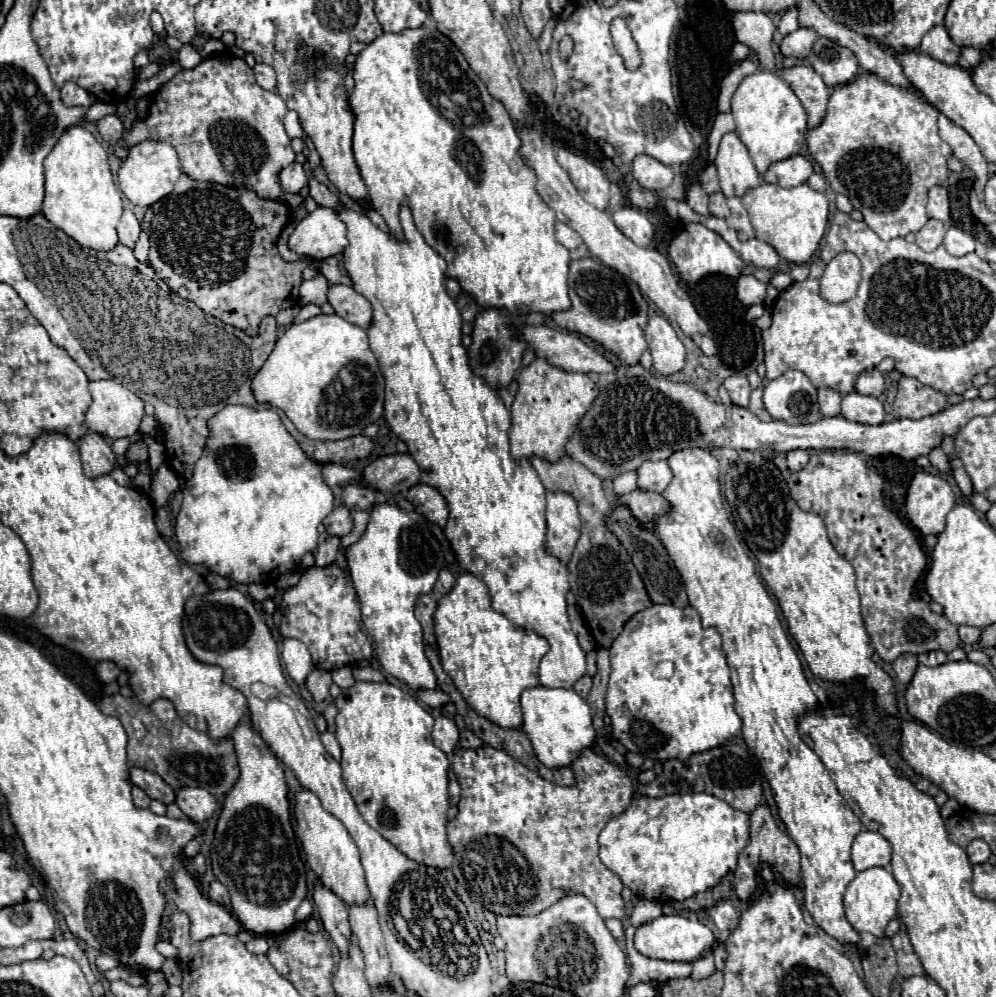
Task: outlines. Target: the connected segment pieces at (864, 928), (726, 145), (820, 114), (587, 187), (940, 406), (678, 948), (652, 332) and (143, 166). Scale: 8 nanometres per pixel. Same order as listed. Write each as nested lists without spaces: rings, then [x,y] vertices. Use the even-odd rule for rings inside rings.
[[[868,868],[856,874],[856,878],[850,882],[844,894],[846,918],[856,932],[870,932],[876,938],[882,938],[886,924],[894,920],[898,914],[898,900],[900,900],[900,886],[894,880],[892,872],[888,872],[886,868]]]
[[[726,134],[720,142],[720,150],[716,156],[716,168],[720,176],[720,188],[726,198],[738,196],[742,198],[750,188],[762,184],[746,146],[740,142],[736,134]]]
[[[792,66],[784,70],[784,80],[802,102],[808,114],[808,128],[816,128],[826,114],[826,104],[830,96],[828,86],[822,82],[812,66]]]
[[[564,148],[558,150],[556,160],[570,174],[570,180],[574,182],[576,190],[580,192],[580,196],[586,202],[590,202],[592,206],[596,206],[600,210],[608,208],[610,182],[598,166],[594,166],[586,158],[582,158],[570,150],[564,150]]]
[[[902,376],[898,382],[898,394],[892,404],[892,414],[896,418],[924,418],[942,412],[948,406],[946,394],[924,386],[916,378]]]
[[[661,915],[636,928],[636,950],[648,958],[658,958],[658,960],[676,960],[676,962],[694,962],[702,950],[714,946],[714,936],[710,928],[706,928],[698,920],[690,920],[682,915]]]
[[[652,314],[646,322],[644,332],[646,332],[646,342],[654,358],[654,370],[660,372],[662,376],[680,372],[684,368],[686,352],[672,324],[664,316]]]
[[[144,140],[128,150],[128,158],[118,172],[118,184],[120,184],[120,190],[126,194],[126,198],[132,204],[152,206],[154,202],[162,200],[164,196],[168,196],[174,190],[176,180],[182,174],[184,174],[182,164],[180,164],[176,148],[172,144],[158,142],[158,140]]]

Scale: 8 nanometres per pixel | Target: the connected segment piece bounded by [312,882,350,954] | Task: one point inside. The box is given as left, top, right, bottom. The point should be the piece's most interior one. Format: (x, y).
(334, 913)

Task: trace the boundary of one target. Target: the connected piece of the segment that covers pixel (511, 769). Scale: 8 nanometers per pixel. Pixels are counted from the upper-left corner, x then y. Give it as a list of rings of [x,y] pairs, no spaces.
[[[482,746],[482,748],[476,748],[476,750],[464,750],[464,748],[456,748],[454,750],[454,756],[452,756],[452,772],[456,776],[456,780],[460,782],[460,788],[462,788],[462,796],[460,796],[460,802],[458,802],[458,816],[446,826],[446,832],[448,832],[448,844],[452,848],[452,854],[454,854],[454,862],[452,862],[452,872],[458,880],[458,888],[464,888],[470,898],[478,904],[482,904],[486,910],[494,912],[494,914],[538,914],[542,912],[544,908],[548,908],[550,904],[554,904],[556,900],[560,900],[562,896],[566,894],[582,894],[586,896],[596,908],[598,908],[598,914],[602,918],[622,918],[624,916],[624,900],[620,896],[622,892],[622,882],[620,878],[610,872],[598,858],[598,836],[602,832],[602,828],[606,826],[608,820],[620,816],[622,812],[626,812],[626,808],[630,806],[632,802],[632,794],[634,794],[634,784],[630,780],[630,776],[626,774],[624,768],[612,764],[610,760],[606,760],[604,756],[596,754],[594,750],[590,748],[584,748],[578,758],[574,760],[574,764],[578,764],[578,774],[576,774],[576,784],[574,786],[568,786],[568,788],[562,788],[562,786],[556,786],[554,782],[548,782],[544,778],[540,778],[536,772],[528,770],[524,764],[520,764],[518,760],[514,760],[512,756],[508,756],[504,750],[496,750],[492,746]]]

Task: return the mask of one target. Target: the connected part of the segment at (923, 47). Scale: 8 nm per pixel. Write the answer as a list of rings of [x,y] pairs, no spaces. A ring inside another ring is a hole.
[[[938,24],[938,26],[934,26],[934,28],[924,36],[924,40],[922,40],[922,44],[920,44],[918,50],[920,50],[922,54],[928,54],[928,56],[940,60],[940,62],[958,64],[958,58],[960,58],[962,48],[964,48],[964,46],[956,44],[956,42],[950,38],[946,26],[944,26],[944,24]]]

